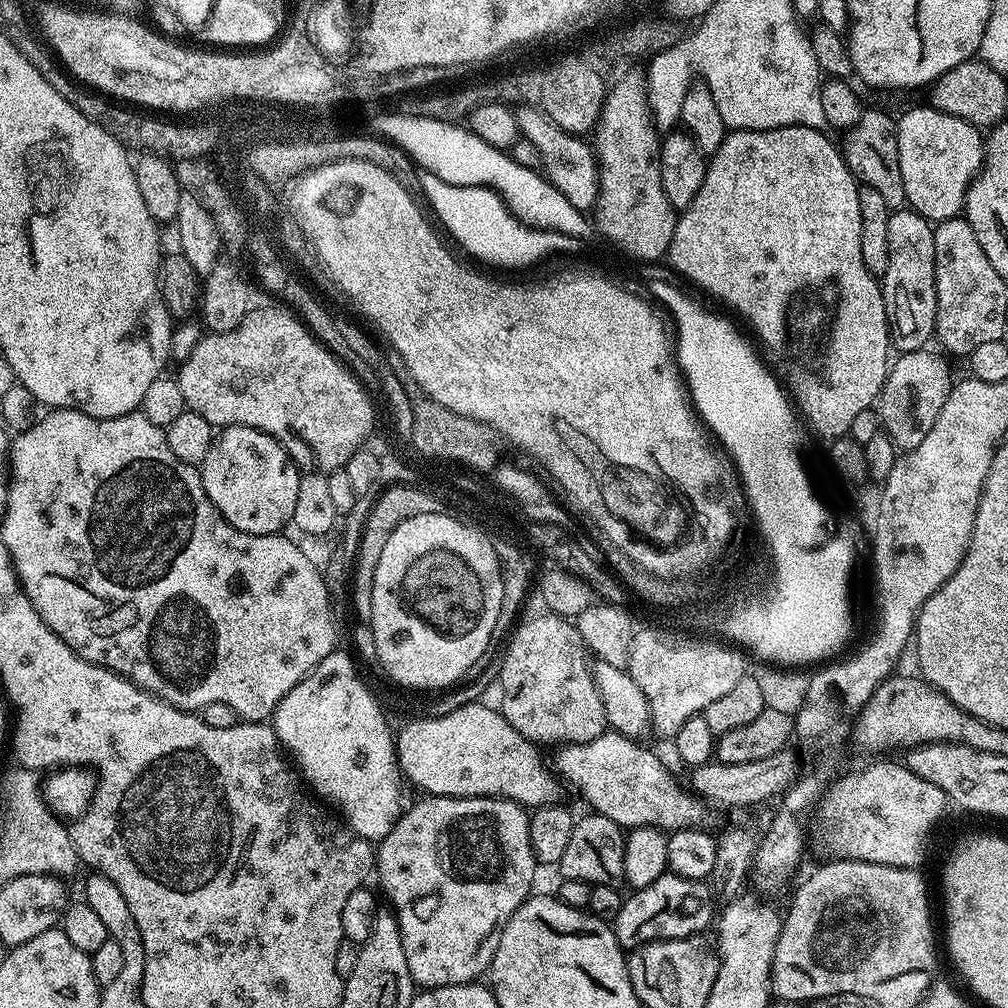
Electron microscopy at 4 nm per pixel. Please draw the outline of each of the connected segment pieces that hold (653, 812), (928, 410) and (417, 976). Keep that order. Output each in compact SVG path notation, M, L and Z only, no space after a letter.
M605 730L598 738L585 744L565 744L557 751L560 753L556 756L556 768L560 771L561 776L559 779L565 785L568 783L570 787L577 788L581 798L592 807L589 809L595 815L610 818L610 822L620 825L625 830L633 828L675 830L693 827L695 820L692 819L699 814L701 805L694 804L688 798L689 793L680 790L667 770L660 765L659 758L650 749L643 748L642 745L643 743L626 738L611 730Z
M922 347L917 352L899 353L891 361L878 397L878 415L883 431L900 450L916 448L926 434L930 434L930 426L934 426L934 418L938 418L938 410L942 410L954 385L952 372L939 356L941 353L928 351L927 347Z
M425 795L424 800L420 800L412 809L405 811L401 815L400 819L397 820L396 825L390 830L390 834L386 834L384 839L379 841L378 847L374 852L374 872L375 875L380 875L380 882L384 886L385 892L388 894L388 900L392 905L390 905L391 911L396 917L398 926L400 927L400 937L402 938L402 950L406 950L406 966L410 966L410 974L412 975L413 981L417 985L423 986L425 989L429 988L445 988L451 984L470 984L481 979L480 975L487 973L492 966L492 959L494 958L494 950L498 950L500 945L500 931L504 928L504 923L516 913L518 906L522 906L524 901L528 899L529 896L533 895L534 888L532 888L532 883L536 880L536 871L538 871L538 865L536 862L536 855L534 850L530 846L530 826L528 825L529 813L526 811L524 805L515 804L513 800L503 800L500 796L474 796L471 798L461 798L458 796L430 796Z

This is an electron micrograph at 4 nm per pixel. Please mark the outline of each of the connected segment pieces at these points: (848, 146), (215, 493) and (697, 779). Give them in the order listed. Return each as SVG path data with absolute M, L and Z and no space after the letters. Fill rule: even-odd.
M866 110L860 115L855 128L845 131L843 136L842 155L857 181L878 190L889 210L905 207L906 186L902 186L902 166L898 166L896 120L884 112Z
M245 424L223 429L198 471L210 502L230 526L246 534L275 536L292 524L302 472L274 437Z
M791 747L783 748L778 754L770 754L770 758L762 758L758 762L742 762L741 764L721 764L709 762L691 769L691 791L701 796L699 799L712 808L752 808L755 804L764 804L786 792L798 774L796 760L792 757Z

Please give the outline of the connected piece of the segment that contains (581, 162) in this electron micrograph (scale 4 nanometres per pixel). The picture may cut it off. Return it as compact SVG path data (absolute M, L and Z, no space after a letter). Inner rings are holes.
M521 107L516 112L516 121L520 123L523 139L534 142L544 158L543 175L548 177L559 192L566 194L566 202L580 212L587 213L595 209L597 197L600 195L600 164L593 145L579 135L562 130L550 122L536 108Z

